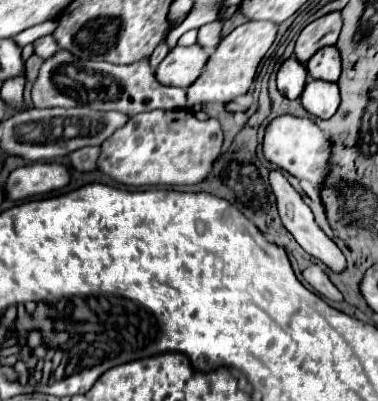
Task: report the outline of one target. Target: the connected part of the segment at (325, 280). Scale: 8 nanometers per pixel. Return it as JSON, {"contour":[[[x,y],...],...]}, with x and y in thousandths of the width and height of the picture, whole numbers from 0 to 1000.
{"contour":[[[817,661],[812,671],[802,671],[802,691],[844,736],[854,736],[876,751],[907,751],[902,726],[876,706],[876,696],[865,691],[865,681],[849,661]]]}

